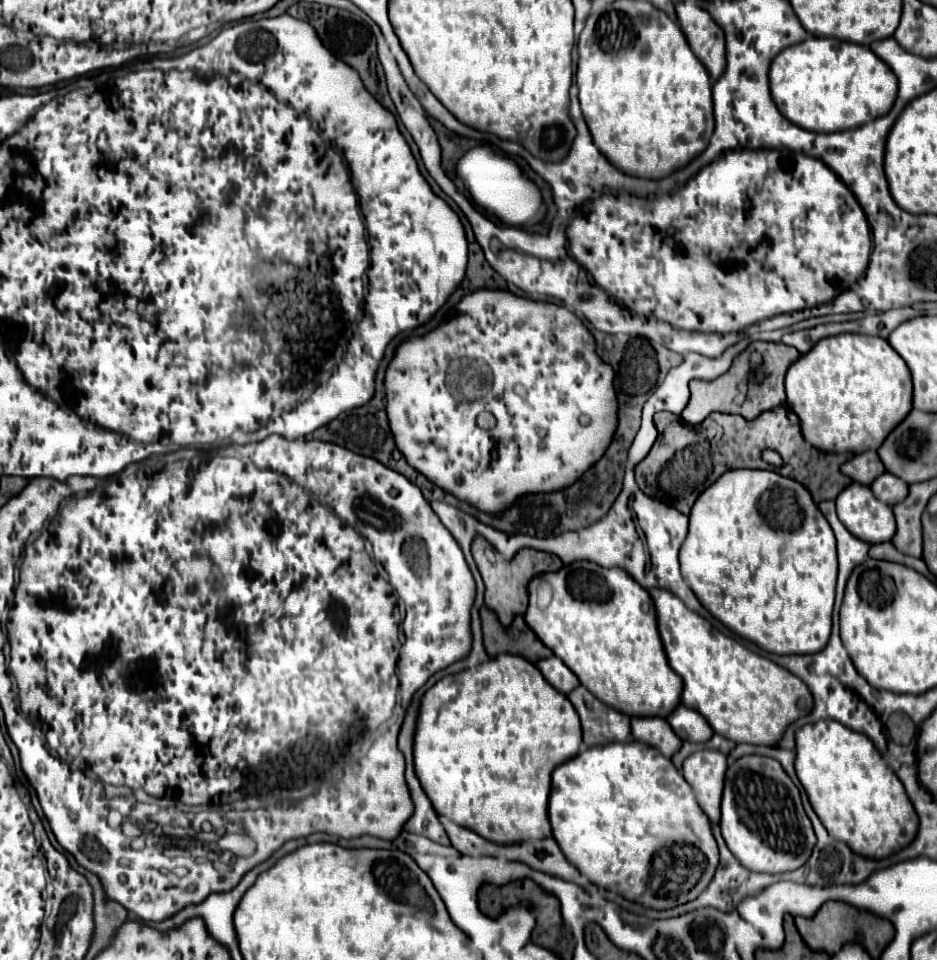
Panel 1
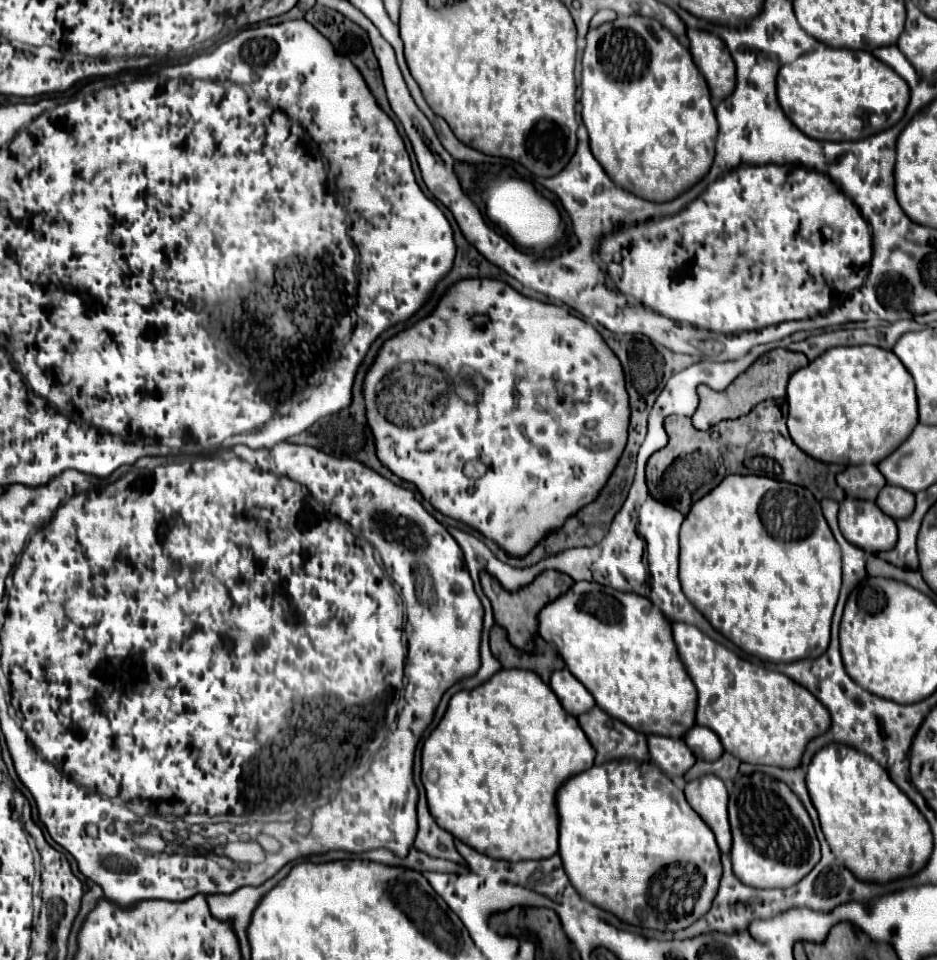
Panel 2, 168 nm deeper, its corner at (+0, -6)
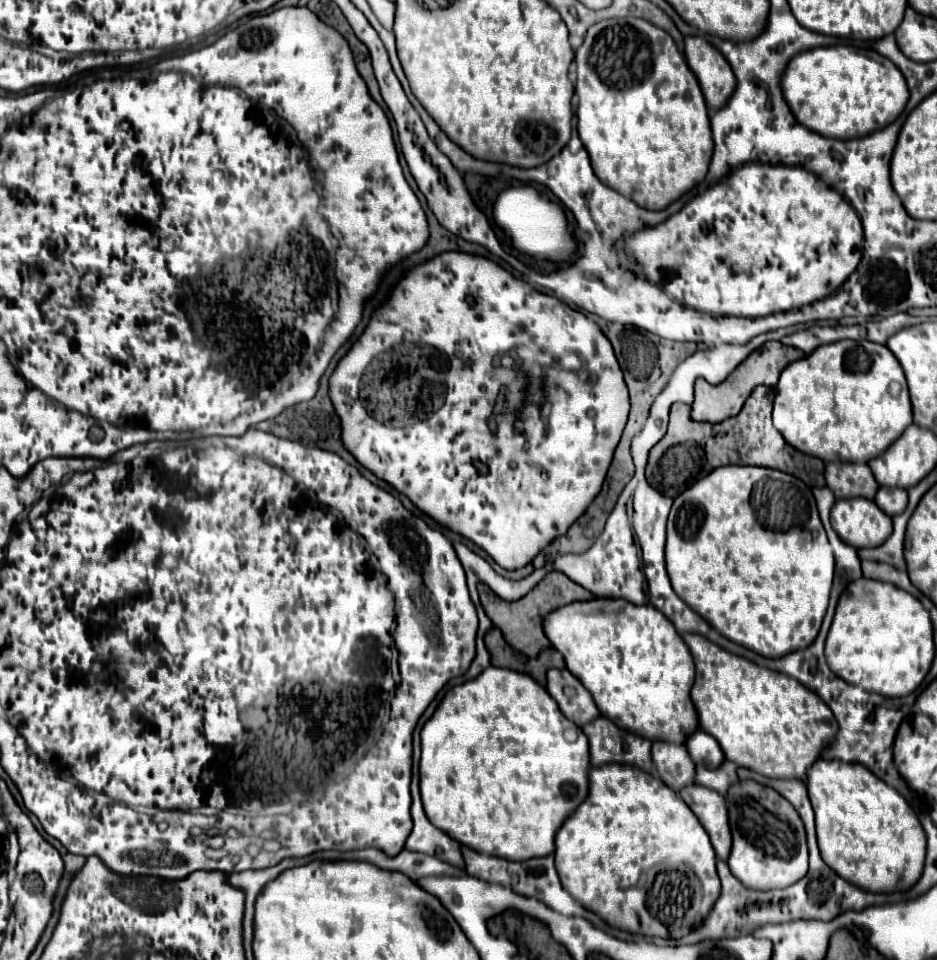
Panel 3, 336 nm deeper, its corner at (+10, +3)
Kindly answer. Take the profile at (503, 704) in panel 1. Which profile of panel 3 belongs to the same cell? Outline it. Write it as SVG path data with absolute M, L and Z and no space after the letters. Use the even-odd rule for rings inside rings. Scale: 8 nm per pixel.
M489 666L487 670L483 670L483 674L479 674L479 678L449 690L445 694L443 702L439 704L439 708L435 710L435 714L431 716L431 720L425 722L425 726L421 730L419 774L421 774L423 808L425 808L427 818L431 818L431 824L439 826L439 830L443 830L447 836L455 838L459 844L465 844L481 854L499 856L499 858L507 858L507 860L515 860L515 862L525 862L525 860L547 856L547 854L555 852L555 836L559 832L559 826L563 826L563 822L567 818L571 818L571 814L575 814L577 806L581 806L581 802L585 802L585 798L589 794L589 790L587 790L589 788L587 736L583 734L583 730L579 726L575 726L571 720L567 720L561 714L557 702L531 676L515 672L515 670L507 670L507 668Z

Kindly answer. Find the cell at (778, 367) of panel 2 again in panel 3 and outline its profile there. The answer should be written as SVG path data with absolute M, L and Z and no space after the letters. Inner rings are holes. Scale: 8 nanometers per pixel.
M765 342L765 346L761 346L759 350L755 350L751 356L747 356L745 362L741 362L735 372L729 374L729 378L717 386L711 386L707 380L699 378L695 382L695 402L693 402L693 412L691 412L691 418L693 420L701 420L701 422L723 422L731 416L737 416L747 400L747 396L751 394L751 390L759 384L765 384L765 386L775 386L777 380L779 380L779 374L781 370L803 358L805 354L797 348L791 348L791 346L785 346L781 342Z

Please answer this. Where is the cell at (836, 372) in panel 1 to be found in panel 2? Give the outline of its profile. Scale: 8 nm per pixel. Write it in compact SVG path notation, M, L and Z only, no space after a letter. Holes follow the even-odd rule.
M855 345L855 347L833 347L829 351L825 351L823 355L819 355L815 361L811 361L807 367L795 371L789 379L787 385L787 403L789 403L789 417L787 417L787 427L791 433L791 439L795 441L797 447L801 447L807 455L825 461L825 463L837 463L837 465L861 465L861 463L879 463L881 459L885 459L885 455L889 455L889 451L895 451L909 435L909 431L913 431L913 427L917 425L917 399L915 399L915 383L913 377L909 375L909 371L905 369L905 365L891 353L885 351L881 347L875 345Z

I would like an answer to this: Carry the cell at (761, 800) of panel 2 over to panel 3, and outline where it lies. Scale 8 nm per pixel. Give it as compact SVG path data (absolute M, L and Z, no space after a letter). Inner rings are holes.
M745 780L729 790L729 822L733 830L733 850L729 868L747 888L775 890L799 882L807 874L805 828L795 808L775 790Z

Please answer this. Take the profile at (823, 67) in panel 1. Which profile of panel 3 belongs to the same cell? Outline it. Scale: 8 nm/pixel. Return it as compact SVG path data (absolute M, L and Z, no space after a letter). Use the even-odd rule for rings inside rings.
M843 44L797 54L783 74L783 94L803 126L837 140L861 138L895 122L909 100L905 78L891 60L871 48Z

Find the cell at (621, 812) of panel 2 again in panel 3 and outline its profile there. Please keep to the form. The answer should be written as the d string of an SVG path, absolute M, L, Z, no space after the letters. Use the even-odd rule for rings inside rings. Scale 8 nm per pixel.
M605 764L601 768L591 768L591 772L589 772L589 796L579 806L579 810L563 824L563 828L559 830L559 834L555 838L555 846L557 846L557 850L555 850L555 866L559 870L559 878L563 882L563 888L583 908L587 908L589 912L595 912L607 924L611 924L611 926L615 926L619 930L625 930L629 934L661 936L661 938L675 938L675 940L681 938L681 936L687 936L691 930L695 930L697 926L701 926L701 922L709 916L709 912L711 912L711 908L713 908L713 904L715 904L715 900L719 898L719 892L721 892L721 882L719 882L719 876L717 876L717 870L715 870L715 862L717 862L715 860L715 852L713 852L713 846L709 842L709 836L703 830L703 826L697 820L697 816L685 806L685 802L679 798L679 794L675 794L659 778L655 778L655 776L651 776L651 774L647 774L647 772L639 770L639 768L633 768L633 766ZM663 862L667 862L667 866L675 866L675 870L679 870L679 874L683 876L681 882L667 882L665 884L665 890L663 890L663 884L661 882L655 882L655 876L659 874L659 866L663 866Z

